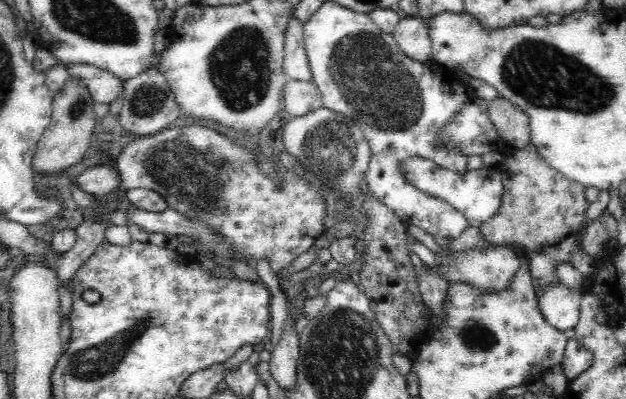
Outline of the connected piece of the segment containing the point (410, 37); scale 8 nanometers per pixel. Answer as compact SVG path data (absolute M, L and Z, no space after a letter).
M402 16L393 31L393 38L406 56L420 62L434 61L432 42L426 20L414 16Z

